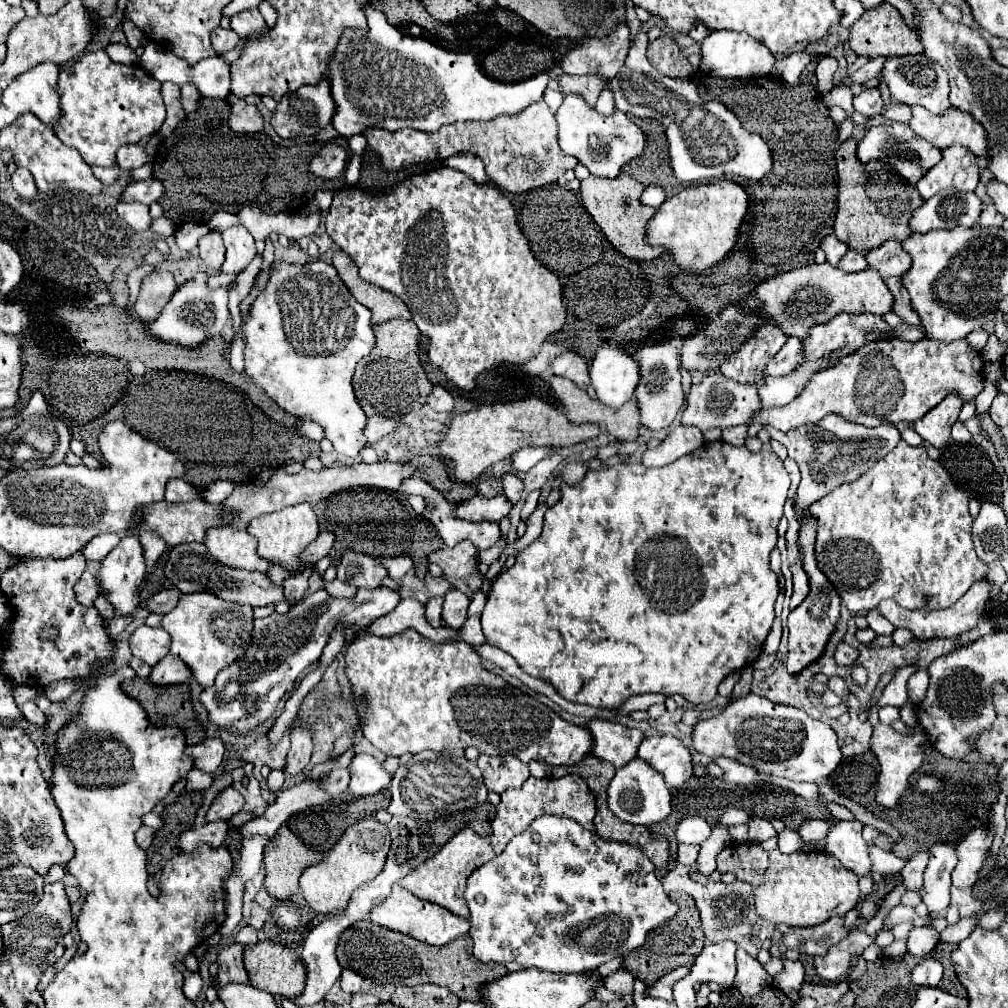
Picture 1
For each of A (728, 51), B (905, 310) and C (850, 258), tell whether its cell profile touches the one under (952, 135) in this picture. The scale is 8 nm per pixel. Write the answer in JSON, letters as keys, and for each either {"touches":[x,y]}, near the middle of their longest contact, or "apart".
{"A":"apart","B":"apart","C":"apart"}

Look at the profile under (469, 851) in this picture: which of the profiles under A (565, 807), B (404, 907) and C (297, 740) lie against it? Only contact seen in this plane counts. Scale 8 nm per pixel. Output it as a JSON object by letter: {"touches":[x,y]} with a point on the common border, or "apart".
{"A":{"touches":[491,846]},"B":{"touches":[431,902]},"C":"apart"}

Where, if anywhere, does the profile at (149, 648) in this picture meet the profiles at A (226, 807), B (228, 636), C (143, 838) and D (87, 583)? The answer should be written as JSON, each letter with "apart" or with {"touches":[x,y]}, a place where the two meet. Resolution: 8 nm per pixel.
{"A":"apart","B":{"touches":[170,637]},"C":"apart","D":"apart"}

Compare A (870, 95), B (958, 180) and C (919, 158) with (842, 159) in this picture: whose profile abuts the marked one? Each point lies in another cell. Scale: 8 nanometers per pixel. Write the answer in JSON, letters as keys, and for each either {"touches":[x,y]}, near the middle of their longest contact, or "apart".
{"A":"apart","B":{"touches":[919,193]},"C":{"touches":[883,165]}}

